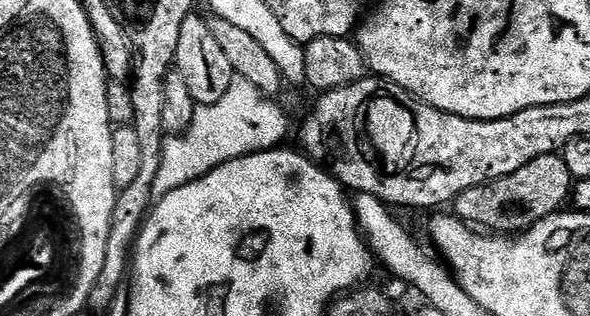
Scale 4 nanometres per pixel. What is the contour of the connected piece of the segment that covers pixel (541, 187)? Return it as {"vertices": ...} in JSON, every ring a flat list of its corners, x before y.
{"vertices":[[556,153,537,157,529,161,529,165,521,165,517,173,465,189,465,193,455,198,453,211,463,222,487,233,522,233,545,217,556,214,568,202,572,190,569,169,562,154]]}

